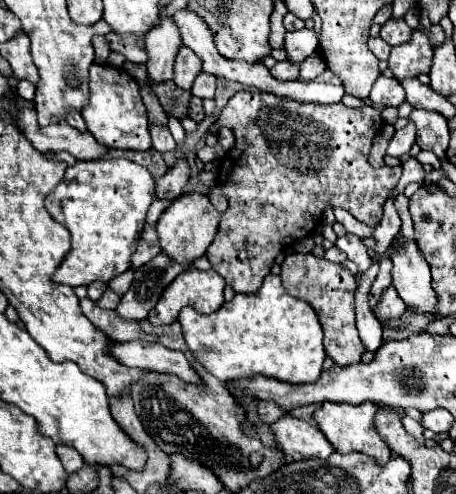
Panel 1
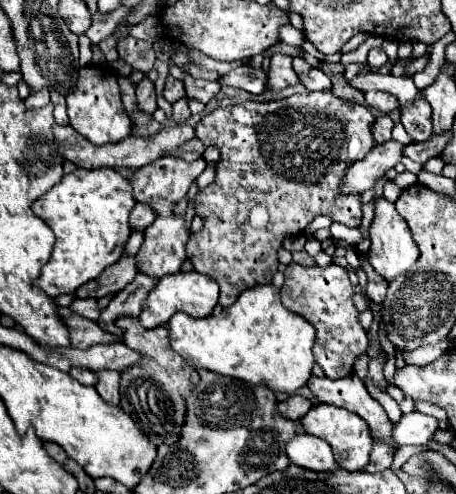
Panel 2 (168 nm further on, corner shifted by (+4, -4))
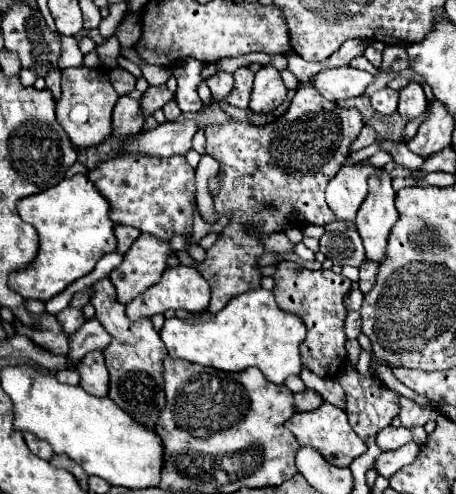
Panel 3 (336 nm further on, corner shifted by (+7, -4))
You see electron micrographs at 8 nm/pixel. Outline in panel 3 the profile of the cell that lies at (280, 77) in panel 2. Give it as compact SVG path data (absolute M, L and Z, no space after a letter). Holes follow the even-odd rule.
M266 65L254 77L254 89L248 107L254 113L272 113L284 101L286 93L288 89L280 79L280 73L274 67Z

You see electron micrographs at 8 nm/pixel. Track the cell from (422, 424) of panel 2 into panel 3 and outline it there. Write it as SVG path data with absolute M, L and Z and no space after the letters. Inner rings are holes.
M386 427L386 429L382 429L382 431L376 435L376 445L378 445L382 451L394 451L394 449L398 449L398 447L410 443L410 441L412 441L412 433L410 433L410 429L406 429L406 427L398 427L398 429Z

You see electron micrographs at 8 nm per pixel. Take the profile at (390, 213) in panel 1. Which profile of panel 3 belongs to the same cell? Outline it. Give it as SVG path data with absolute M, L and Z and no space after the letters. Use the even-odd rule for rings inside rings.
M350 291L346 297L344 297L344 303L348 311L358 311L360 305L362 305L362 299L364 295L360 291Z

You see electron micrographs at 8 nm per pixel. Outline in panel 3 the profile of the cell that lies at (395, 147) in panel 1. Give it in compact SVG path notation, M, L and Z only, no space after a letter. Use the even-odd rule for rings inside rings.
M348 165L342 167L338 175L328 183L326 201L336 221L348 225L356 219L356 211L360 209L368 193L368 175L372 175L372 171L378 169L376 167L356 169L356 165Z

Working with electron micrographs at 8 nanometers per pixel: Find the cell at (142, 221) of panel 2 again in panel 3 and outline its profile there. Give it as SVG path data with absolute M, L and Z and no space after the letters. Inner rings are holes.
M116 225L114 227L114 235L116 235L116 241L118 241L118 247L116 251L118 253L126 253L130 249L130 245L138 239L140 231L134 231L134 227L124 227L124 225Z

